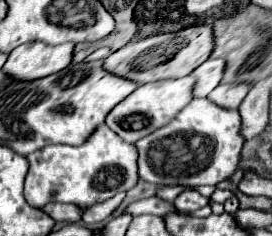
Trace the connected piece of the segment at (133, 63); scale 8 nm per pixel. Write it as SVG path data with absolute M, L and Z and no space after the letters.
M193 25L185 27L175 33L163 33L163 35L153 35L147 39L137 39L127 43L123 49L111 53L105 59L105 69L127 77L139 85L149 83L149 81L161 81L161 79L177 79L189 75L195 67L205 63L209 55L213 53L213 27L211 25Z

